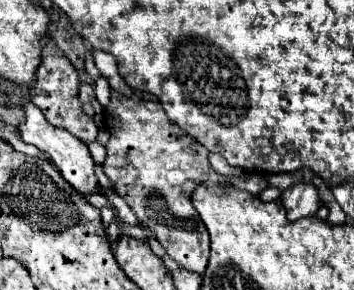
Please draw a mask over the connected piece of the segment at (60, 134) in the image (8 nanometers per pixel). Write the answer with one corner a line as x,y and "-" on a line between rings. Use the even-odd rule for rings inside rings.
24,100
20,104
20,108
24,110
24,122
20,122
16,126
16,130
20,132
20,138
26,144
32,144
32,146
40,148
42,152
46,152
52,158
52,162
60,168
60,172
66,178
66,182
74,186
76,192
80,192
84,196
86,194
102,194
100,186
98,186
98,180
94,176
94,160
90,156
88,146
82,140
74,138
70,132
66,132
62,128
56,128
56,126
50,126
50,122
46,122
44,114
30,100

